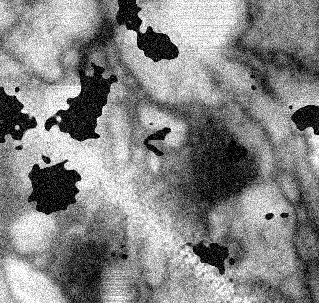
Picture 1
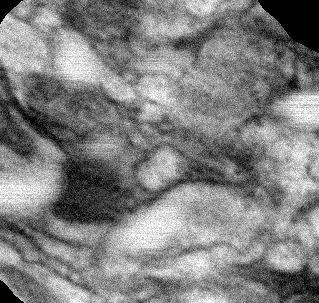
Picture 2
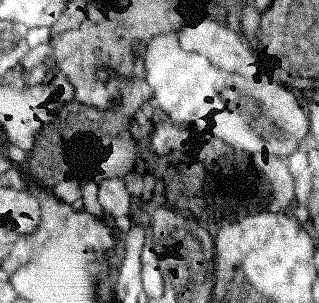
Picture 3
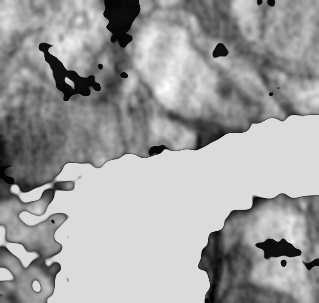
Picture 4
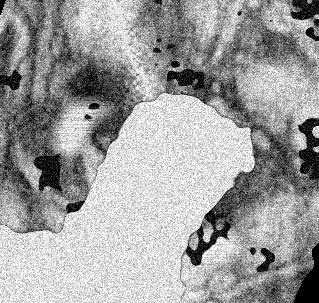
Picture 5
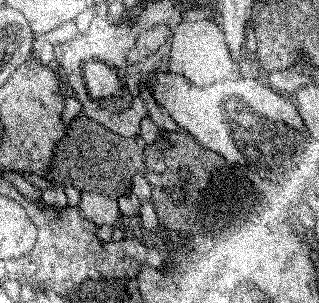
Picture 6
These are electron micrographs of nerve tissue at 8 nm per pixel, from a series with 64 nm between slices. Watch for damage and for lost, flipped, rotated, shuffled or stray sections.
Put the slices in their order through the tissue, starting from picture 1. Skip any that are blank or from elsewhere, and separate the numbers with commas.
1, 4, 2, 3, 5, 6

